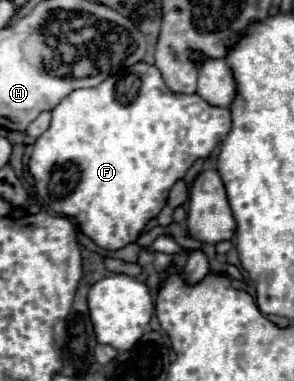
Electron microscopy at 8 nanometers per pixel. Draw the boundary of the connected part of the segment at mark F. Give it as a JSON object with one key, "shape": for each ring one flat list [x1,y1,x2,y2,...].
{"shape":[[136,62,134,66,126,68,124,72,116,74,116,76,110,76,106,78,100,86,96,88,84,88,84,90,74,90,70,92,66,98,62,98,62,102,52,110,52,122,50,122,50,128,36,140,34,144,34,152,32,152,32,158,30,158,30,172,34,176,34,182,36,182,36,192,40,196,40,200,56,214,62,214,62,216,68,216,68,218,74,218,80,226,80,230,102,250,120,250,124,248,126,244,130,242,136,242,136,238,142,234,142,230,146,228,146,224,156,218,160,214,160,210,164,208,166,200,168,200,168,194,170,194,170,188,174,186,176,180,184,178,184,174,188,172,188,168,198,160,198,158,208,158,214,148,226,138,226,134,230,132,230,126,232,126,232,120,230,120,230,110,228,108,220,108,220,106,210,106,204,98,200,98,198,94,176,94,172,92,162,76,160,76,160,70,154,66,154,64,148,64,148,62]]}

